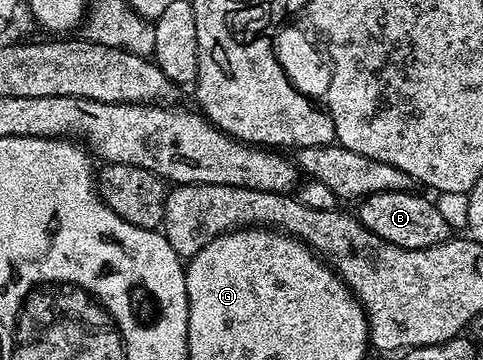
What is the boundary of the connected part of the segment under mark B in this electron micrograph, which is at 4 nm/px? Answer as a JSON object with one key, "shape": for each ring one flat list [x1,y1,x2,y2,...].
{"shape":[[416,191,409,192,382,192,372,196,364,196,358,201,358,220,377,238,385,242,393,242,393,246,401,246,405,250,421,250,429,246,444,244,452,239,453,230,445,218,441,218,441,210,434,199,426,200,417,196]]}

